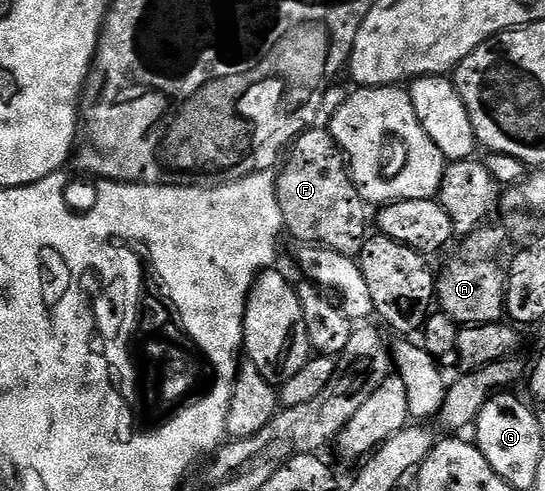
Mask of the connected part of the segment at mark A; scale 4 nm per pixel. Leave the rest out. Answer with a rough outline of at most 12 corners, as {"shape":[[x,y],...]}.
{"shape":[[449,260],[435,276],[440,311],[458,326],[506,315],[497,260]]}

